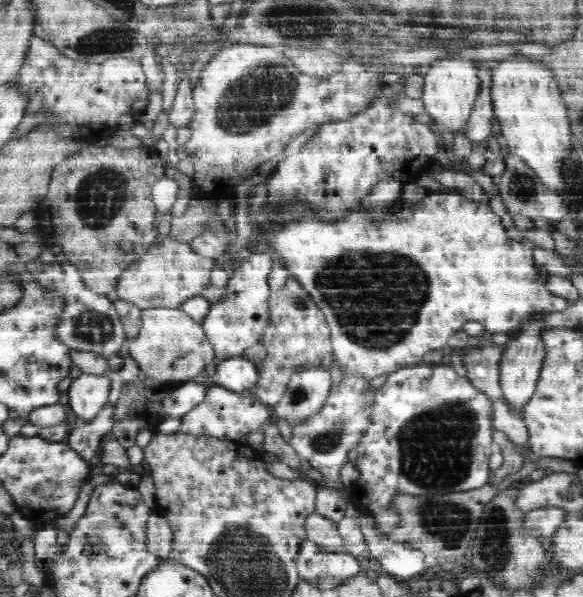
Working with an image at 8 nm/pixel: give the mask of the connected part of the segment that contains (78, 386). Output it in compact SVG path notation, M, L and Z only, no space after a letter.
M82 372L78 379L74 379L69 391L70 408L78 419L89 422L108 404L110 379L106 374L90 375Z

